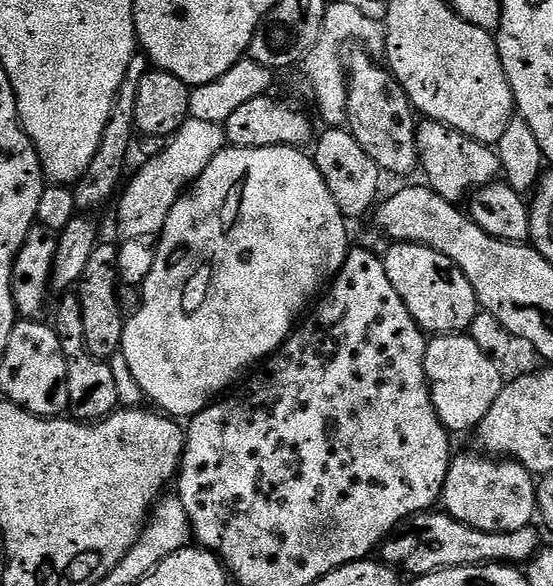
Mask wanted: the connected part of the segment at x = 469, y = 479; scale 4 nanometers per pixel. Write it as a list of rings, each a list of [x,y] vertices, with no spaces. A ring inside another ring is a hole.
[[[484,453],[478,454],[461,454],[452,459],[449,463],[449,471],[447,472],[447,480],[441,489],[441,502],[443,503],[444,513],[450,514],[455,520],[459,520],[463,524],[467,524],[471,528],[479,528],[479,532],[519,532],[519,528],[527,528],[533,526],[537,513],[537,482],[532,472],[526,466],[521,466],[516,460],[498,460],[493,456],[486,456]]]

